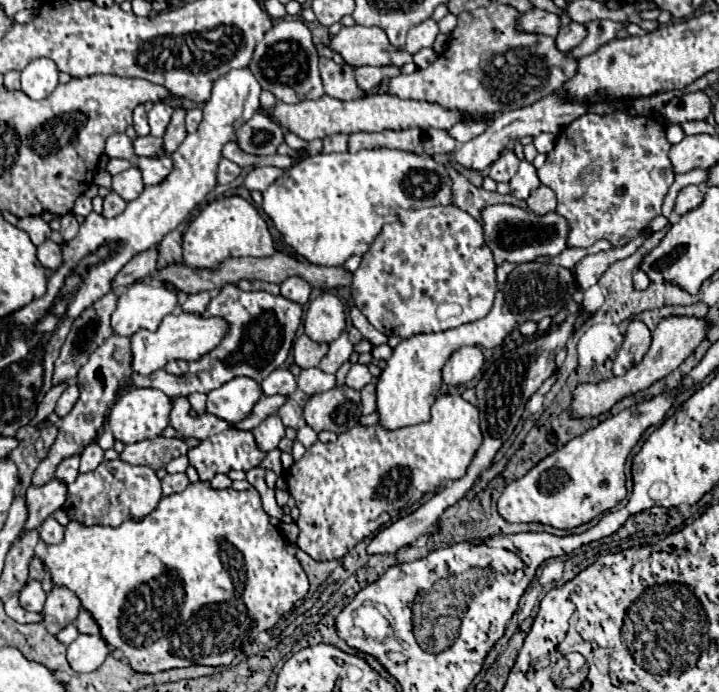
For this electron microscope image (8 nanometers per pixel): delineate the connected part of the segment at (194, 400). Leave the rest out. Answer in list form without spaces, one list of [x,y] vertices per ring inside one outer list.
[[[192,393],[192,395],[188,395],[188,401],[198,415],[202,415],[206,411],[206,395],[204,393]]]

